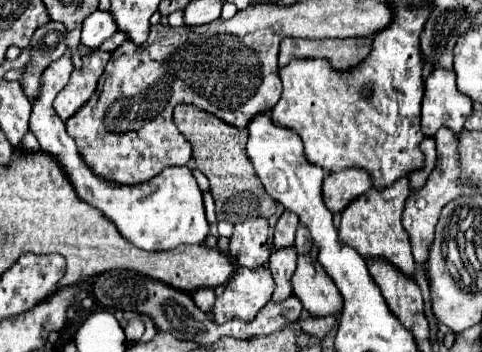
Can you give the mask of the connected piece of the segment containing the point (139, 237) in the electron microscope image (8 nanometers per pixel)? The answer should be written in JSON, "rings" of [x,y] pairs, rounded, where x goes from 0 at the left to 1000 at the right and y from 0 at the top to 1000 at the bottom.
{"rings":[[[133,159],[87,205],[83,261],[66,290],[66,330],[62,330],[62,375],[79,392],[87,426],[116,438],[116,449],[129,460],[129,477],[137,477],[137,494],[145,494],[166,563],[212,597],[212,608],[224,625],[232,625],[249,653],[249,665],[266,676],[278,699],[295,710],[357,710],[378,693],[423,693],[436,642],[423,614],[419,540],[411,534],[407,506],[398,500],[390,472],[353,472],[315,511],[303,511],[295,523],[245,528],[195,500],[191,483],[174,466],[174,455],[158,426],[154,398],[137,381],[133,347],[124,341],[124,330],[108,301],[116,267],[137,244],[145,205],[149,182]]]}

